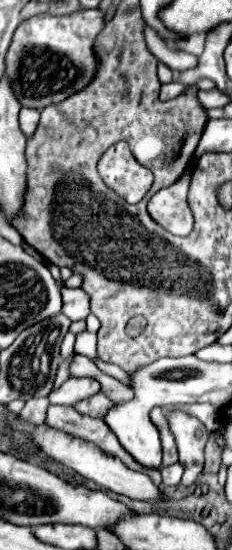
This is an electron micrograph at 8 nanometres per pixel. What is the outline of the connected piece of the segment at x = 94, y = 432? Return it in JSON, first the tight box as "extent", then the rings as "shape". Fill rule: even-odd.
{"extent":[46,405,162,485],"shape":[[[50,405],[48,413],[46,413],[46,425],[50,425],[52,429],[64,431],[68,435],[74,437],[82,437],[84,441],[92,441],[94,445],[98,445],[104,453],[112,455],[112,457],[120,457],[130,469],[136,469],[140,473],[150,475],[150,479],[160,485],[162,483],[162,475],[160,469],[150,469],[140,465],[132,455],[126,453],[126,449],[118,443],[116,435],[108,429],[108,425],[104,425],[102,419],[90,417],[90,415],[82,415],[78,413],[74,407],[64,407],[64,405]]]}

